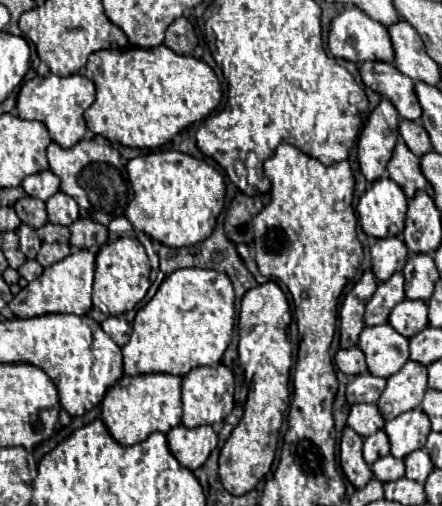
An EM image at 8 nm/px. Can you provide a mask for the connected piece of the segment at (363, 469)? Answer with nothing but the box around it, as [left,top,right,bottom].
[340,428,372,488]

